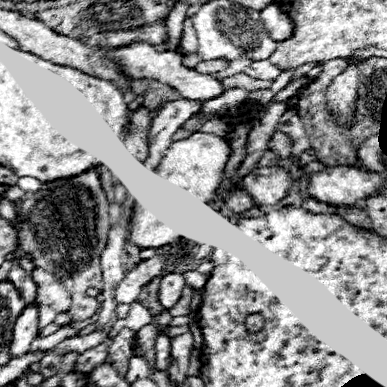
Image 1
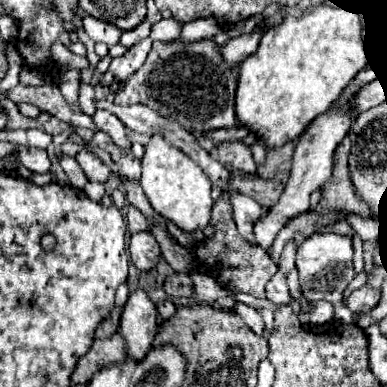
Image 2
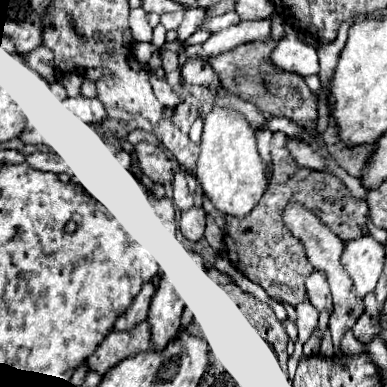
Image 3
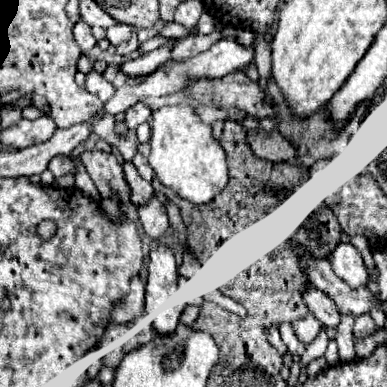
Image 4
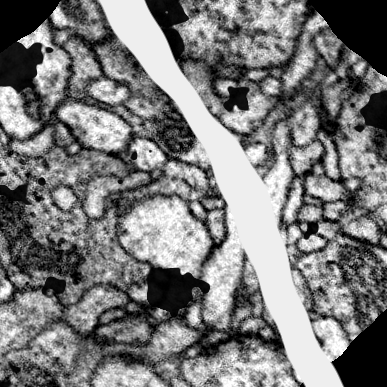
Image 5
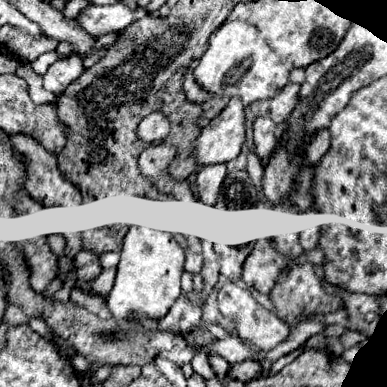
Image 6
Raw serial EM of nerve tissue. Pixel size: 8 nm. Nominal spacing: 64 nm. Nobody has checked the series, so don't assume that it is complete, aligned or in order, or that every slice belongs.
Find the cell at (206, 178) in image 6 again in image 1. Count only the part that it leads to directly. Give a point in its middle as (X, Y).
(269, 185)

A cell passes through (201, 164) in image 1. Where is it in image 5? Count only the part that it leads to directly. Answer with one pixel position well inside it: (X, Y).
(160, 230)

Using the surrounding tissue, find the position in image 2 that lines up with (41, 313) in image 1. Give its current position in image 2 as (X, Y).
(113, 47)

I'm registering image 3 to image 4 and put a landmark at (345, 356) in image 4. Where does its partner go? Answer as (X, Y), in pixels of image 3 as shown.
(337, 356)

